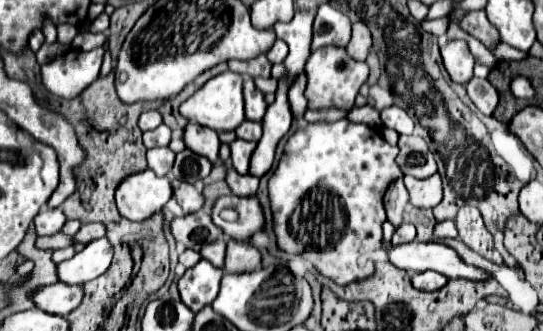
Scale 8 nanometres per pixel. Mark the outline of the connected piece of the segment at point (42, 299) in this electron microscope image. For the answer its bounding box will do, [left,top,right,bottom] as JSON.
[33,282,83,314]

